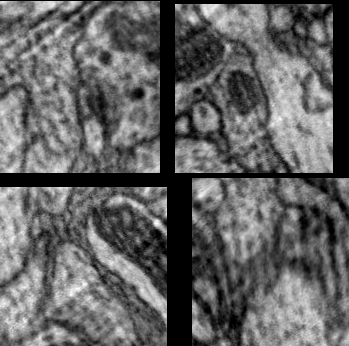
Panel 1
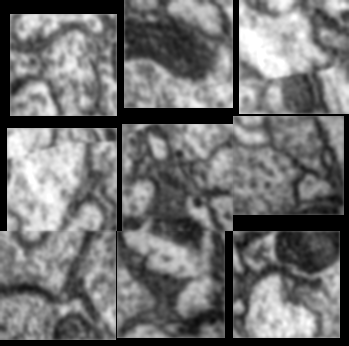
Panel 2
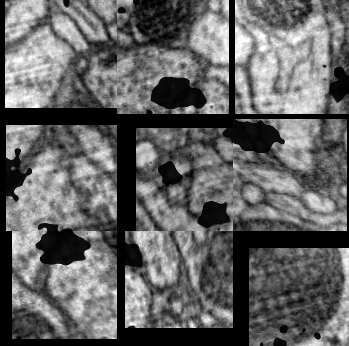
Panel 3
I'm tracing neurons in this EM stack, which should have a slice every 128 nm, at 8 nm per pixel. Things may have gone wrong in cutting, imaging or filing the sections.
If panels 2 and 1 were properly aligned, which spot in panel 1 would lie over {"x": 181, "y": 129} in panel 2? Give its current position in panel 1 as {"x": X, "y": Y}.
{"x": 125, "y": 119}

